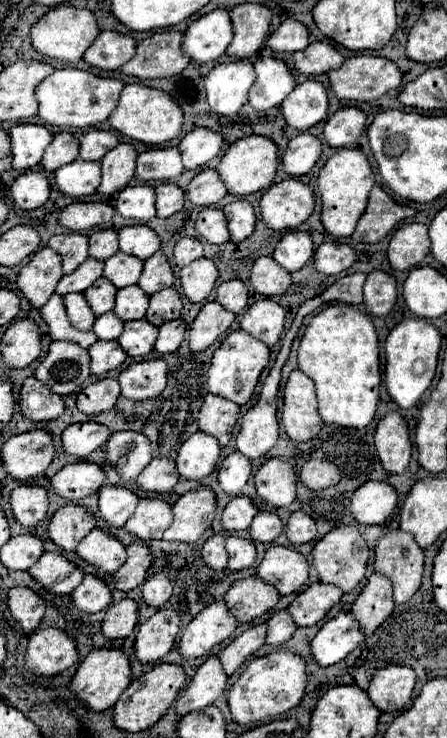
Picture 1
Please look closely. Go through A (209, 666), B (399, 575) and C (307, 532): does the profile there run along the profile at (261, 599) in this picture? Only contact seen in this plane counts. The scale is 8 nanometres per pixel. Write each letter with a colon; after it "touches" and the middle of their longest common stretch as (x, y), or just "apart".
A: apart
B: apart
C: apart

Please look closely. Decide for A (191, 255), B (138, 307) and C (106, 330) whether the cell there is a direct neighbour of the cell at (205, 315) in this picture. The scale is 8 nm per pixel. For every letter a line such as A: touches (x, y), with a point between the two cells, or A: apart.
A: apart
B: apart
C: apart

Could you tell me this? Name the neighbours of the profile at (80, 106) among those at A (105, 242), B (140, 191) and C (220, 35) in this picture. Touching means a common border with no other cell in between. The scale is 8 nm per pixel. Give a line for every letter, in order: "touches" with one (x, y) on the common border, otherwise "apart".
A: apart
B: apart
C: apart

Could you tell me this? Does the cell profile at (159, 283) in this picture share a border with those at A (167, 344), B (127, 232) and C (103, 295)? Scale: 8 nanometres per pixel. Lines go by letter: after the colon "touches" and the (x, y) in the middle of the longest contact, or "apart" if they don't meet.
A: apart
B: touches (151, 255)
C: apart

